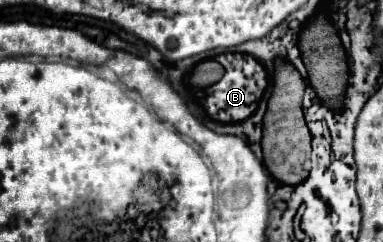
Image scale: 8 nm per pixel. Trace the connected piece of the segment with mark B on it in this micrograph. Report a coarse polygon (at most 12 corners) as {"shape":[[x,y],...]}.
{"shape":[[224,53],[226,73],[206,87],[212,119],[244,121],[268,87],[268,71],[246,53]]}

